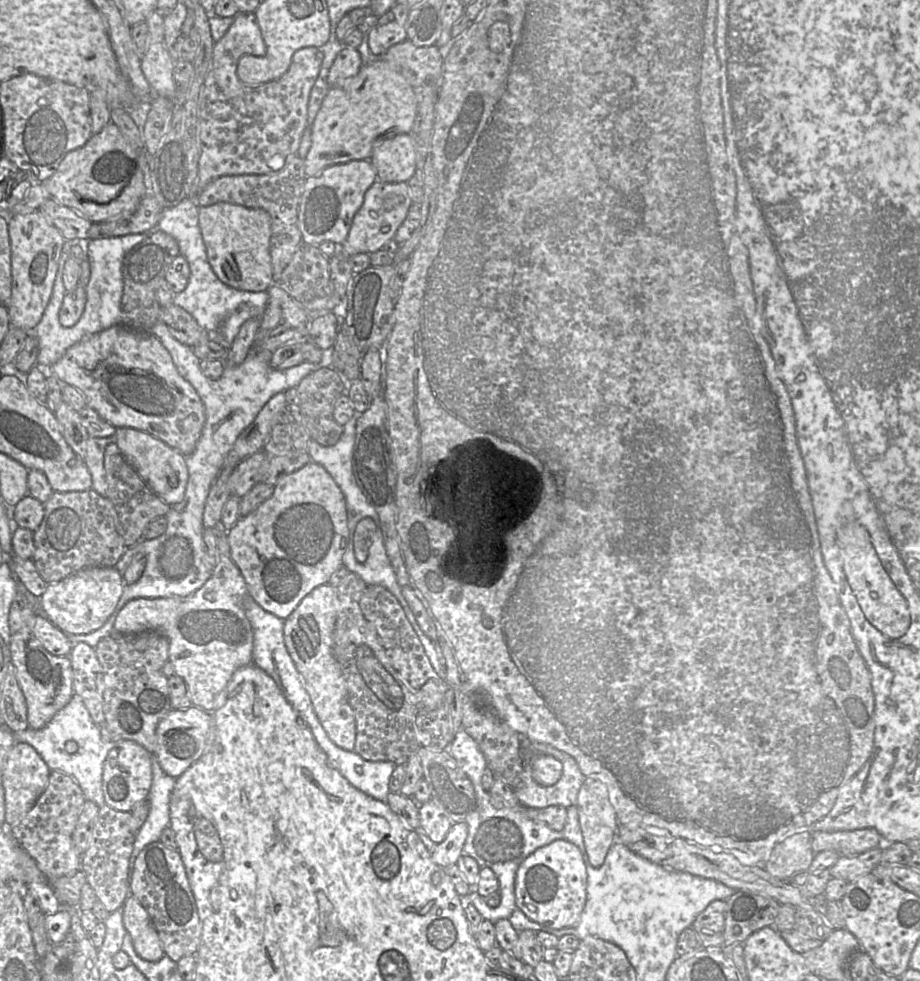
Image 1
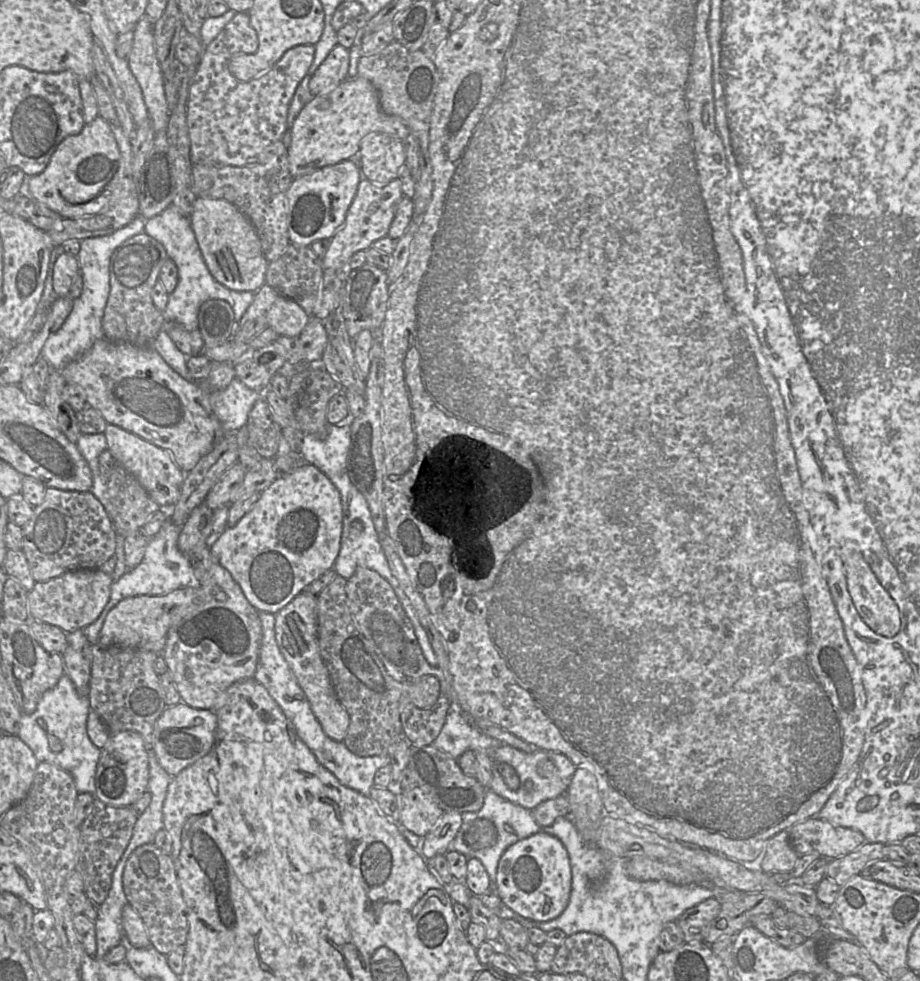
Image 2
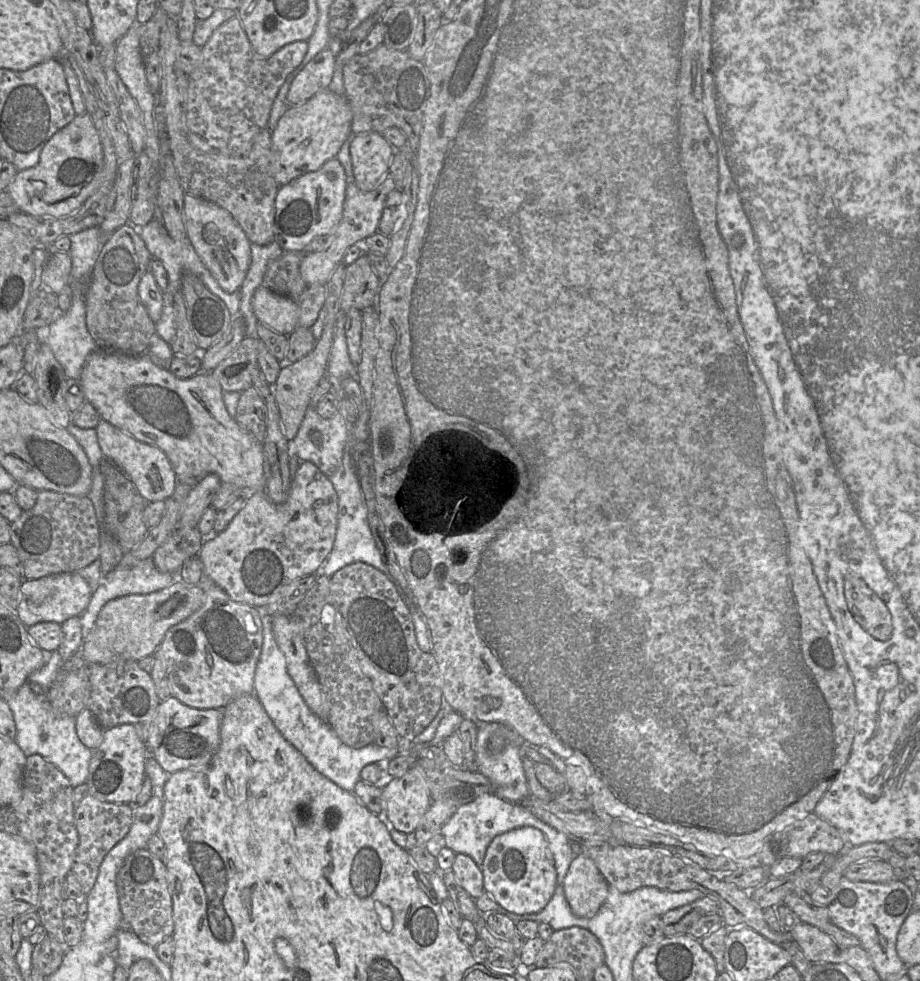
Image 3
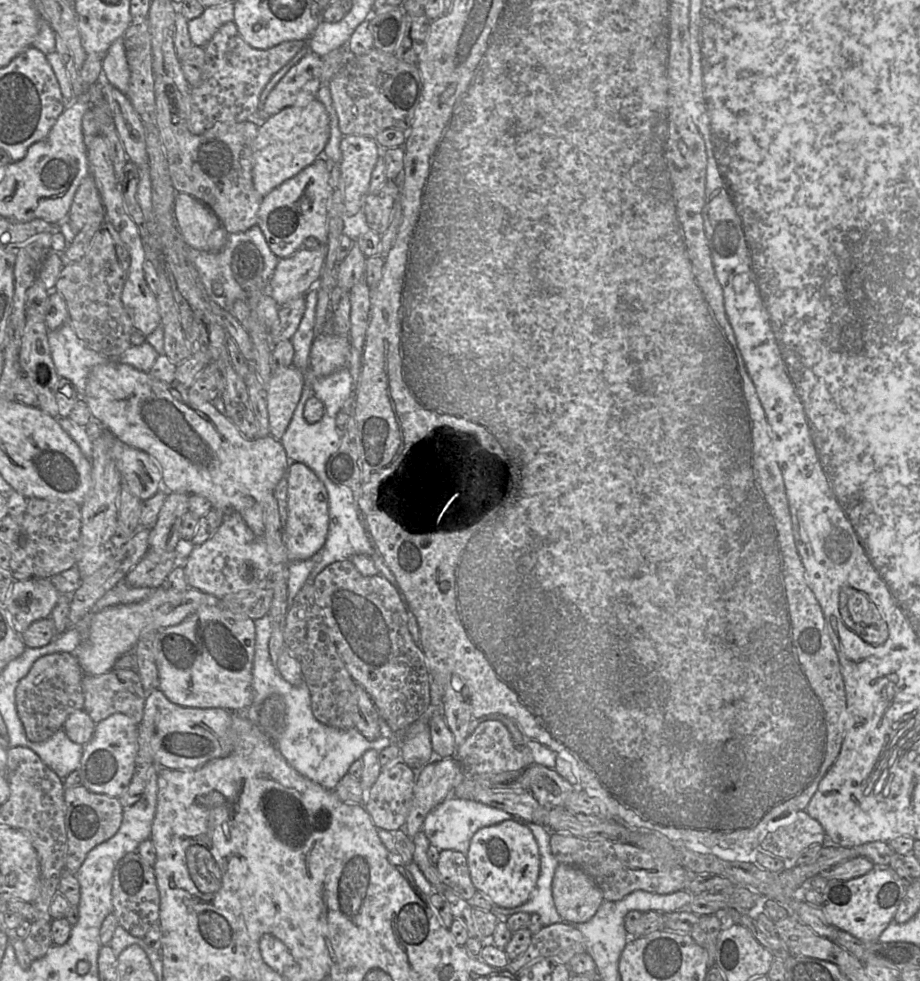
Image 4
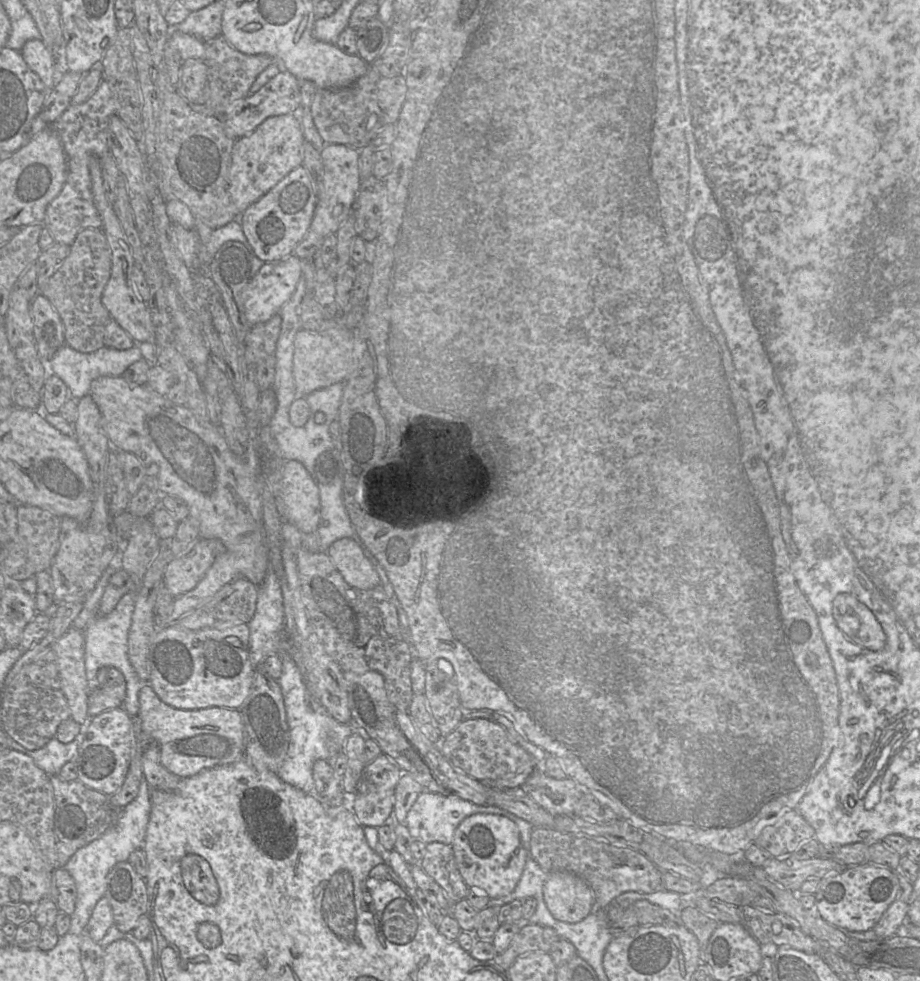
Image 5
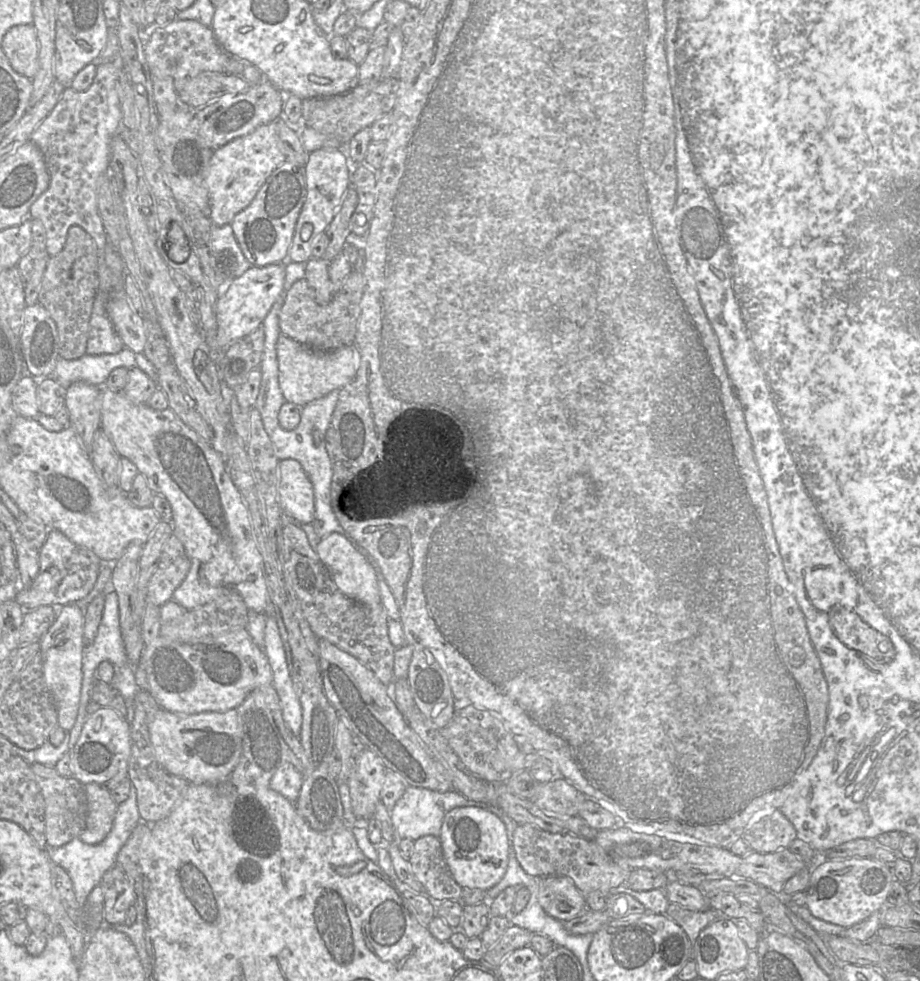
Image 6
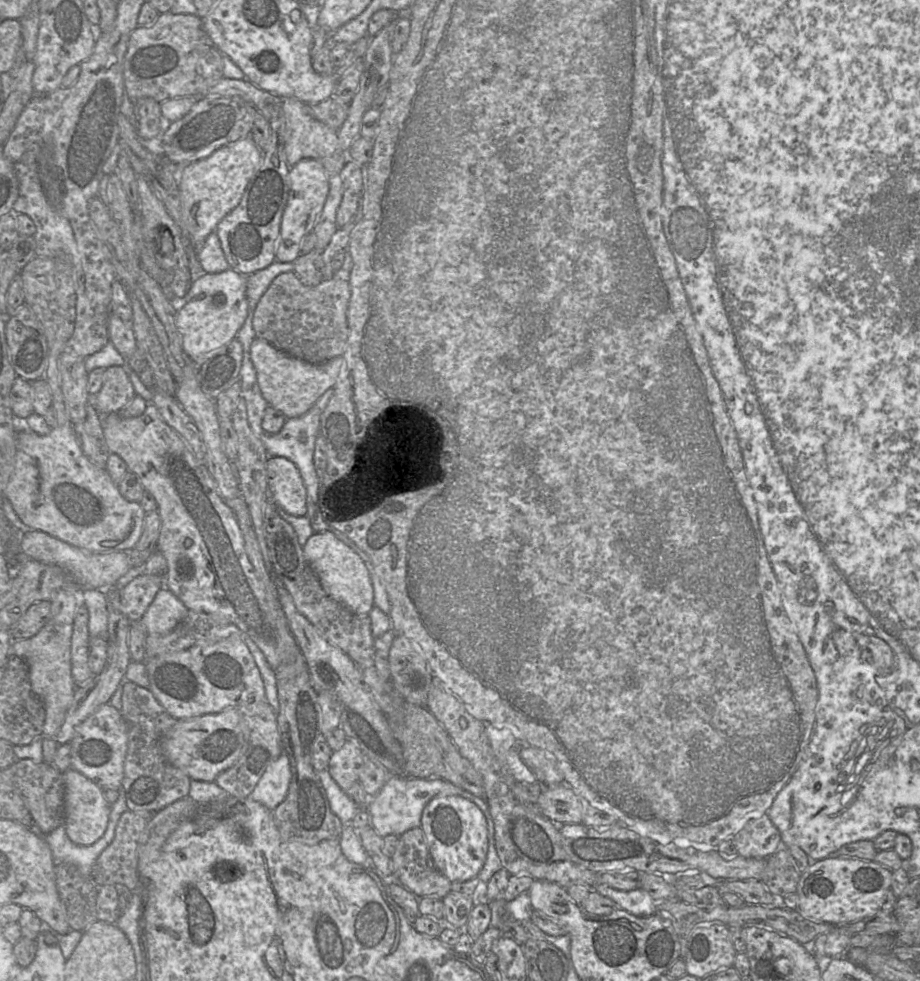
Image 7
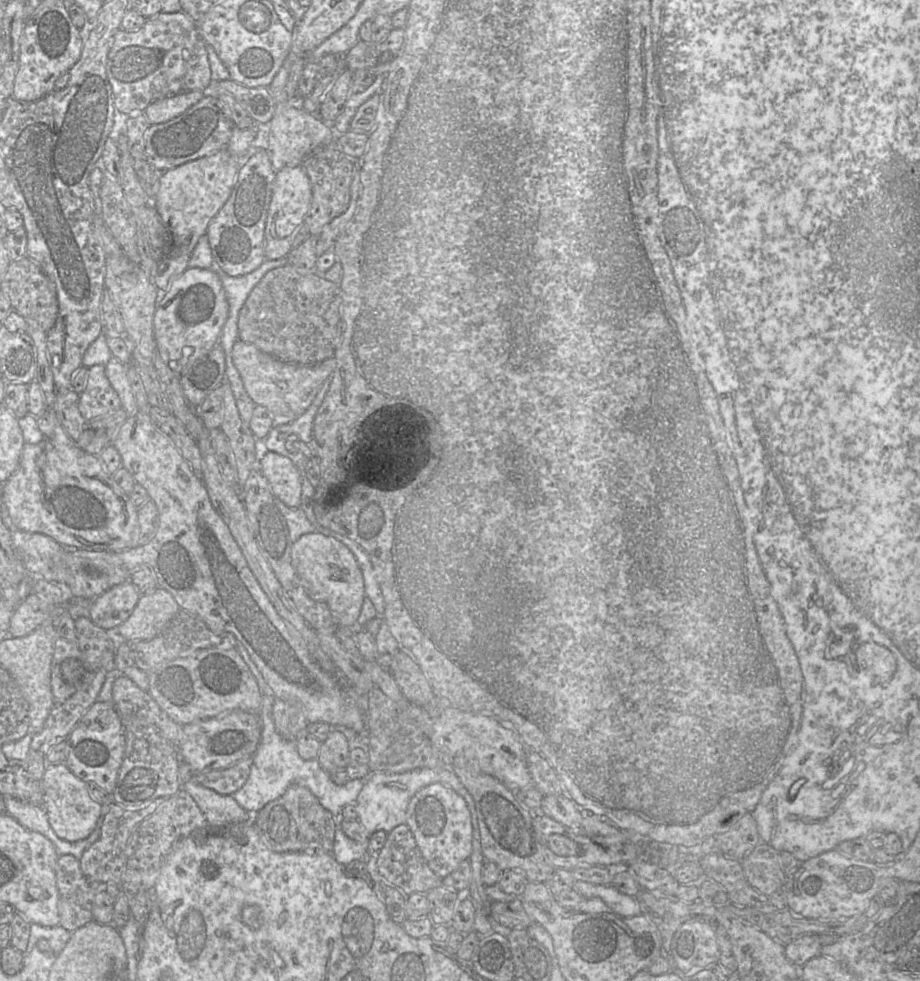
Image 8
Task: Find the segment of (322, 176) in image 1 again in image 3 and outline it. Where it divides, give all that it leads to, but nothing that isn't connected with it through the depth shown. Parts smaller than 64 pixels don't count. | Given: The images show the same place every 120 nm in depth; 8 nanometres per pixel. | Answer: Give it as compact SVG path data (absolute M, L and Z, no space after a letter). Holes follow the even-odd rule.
M338 159L328 160L319 170L280 186L275 199L275 239L284 252L304 252L317 236L328 236L342 219L347 177Z

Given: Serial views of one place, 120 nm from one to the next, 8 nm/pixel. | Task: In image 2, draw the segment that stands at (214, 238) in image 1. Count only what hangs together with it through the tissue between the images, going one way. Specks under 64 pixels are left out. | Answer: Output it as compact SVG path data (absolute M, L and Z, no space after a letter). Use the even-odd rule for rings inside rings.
M197 197L189 220L203 260L217 282L234 291L250 292L265 284L269 262L254 226L236 206L225 200Z

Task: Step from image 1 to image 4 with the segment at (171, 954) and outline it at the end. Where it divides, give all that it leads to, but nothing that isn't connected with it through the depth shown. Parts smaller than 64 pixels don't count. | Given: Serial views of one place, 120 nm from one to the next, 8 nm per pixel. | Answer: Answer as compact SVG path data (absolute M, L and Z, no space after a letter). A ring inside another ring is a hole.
M137 851L126 854L114 869L112 904L118 925L134 937L142 939L154 924L159 924L161 896L154 867L144 860Z

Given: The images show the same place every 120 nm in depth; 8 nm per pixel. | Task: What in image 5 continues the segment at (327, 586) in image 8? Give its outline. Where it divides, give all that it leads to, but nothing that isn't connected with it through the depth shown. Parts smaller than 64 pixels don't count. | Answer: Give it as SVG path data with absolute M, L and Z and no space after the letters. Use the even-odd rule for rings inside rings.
M338 539L326 553L351 587L368 590L380 584L377 572L354 540Z

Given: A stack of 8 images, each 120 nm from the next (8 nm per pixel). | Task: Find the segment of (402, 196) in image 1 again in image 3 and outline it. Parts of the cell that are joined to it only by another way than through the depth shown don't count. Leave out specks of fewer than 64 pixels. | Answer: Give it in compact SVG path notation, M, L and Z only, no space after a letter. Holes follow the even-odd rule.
M389 174L384 177L384 180L375 189L370 191L361 191L357 187L355 179L353 183L349 183L340 223L328 235L328 240L323 250L313 253L305 252L302 259L300 273L308 286L325 285L335 268L343 262L346 250L352 245L362 245L366 238L378 232L385 200L389 192L395 188L395 182Z

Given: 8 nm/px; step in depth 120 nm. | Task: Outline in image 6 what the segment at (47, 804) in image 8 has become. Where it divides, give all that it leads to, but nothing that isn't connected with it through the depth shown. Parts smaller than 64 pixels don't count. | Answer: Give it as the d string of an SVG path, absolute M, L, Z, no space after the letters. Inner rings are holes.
M96 783L84 785L87 799L87 816L79 839L90 845L101 843L112 829L118 804L110 791Z

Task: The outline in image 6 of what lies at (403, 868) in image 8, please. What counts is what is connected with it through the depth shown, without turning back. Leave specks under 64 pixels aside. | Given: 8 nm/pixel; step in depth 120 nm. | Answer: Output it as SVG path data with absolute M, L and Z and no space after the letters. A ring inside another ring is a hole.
M426 835L416 839L408 860L430 899L460 901L462 887L448 868L438 837Z

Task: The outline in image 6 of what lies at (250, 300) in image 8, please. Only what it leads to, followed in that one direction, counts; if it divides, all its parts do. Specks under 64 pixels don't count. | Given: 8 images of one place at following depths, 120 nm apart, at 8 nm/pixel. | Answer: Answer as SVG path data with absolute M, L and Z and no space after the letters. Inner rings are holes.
M351 272L341 289L334 293L331 301L320 305L314 300L312 289L305 279L298 280L285 291L285 300L279 313L281 334L298 343L320 352L329 352L354 344L360 301L364 290L362 272Z

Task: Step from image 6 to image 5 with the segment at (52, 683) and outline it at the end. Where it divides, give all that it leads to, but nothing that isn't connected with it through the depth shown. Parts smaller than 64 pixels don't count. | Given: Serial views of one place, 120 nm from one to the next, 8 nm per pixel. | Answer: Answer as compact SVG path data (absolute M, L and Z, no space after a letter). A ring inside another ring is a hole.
M74 627L53 645L61 689L67 699L70 718L83 724L88 718L88 695L83 630Z

